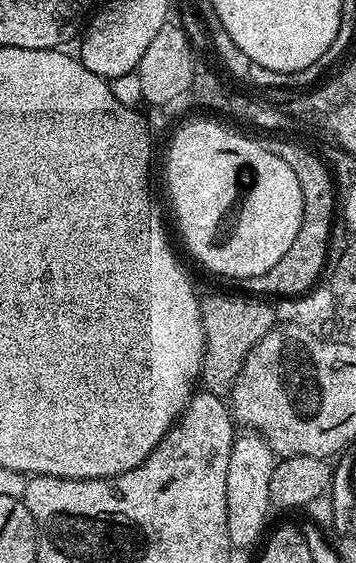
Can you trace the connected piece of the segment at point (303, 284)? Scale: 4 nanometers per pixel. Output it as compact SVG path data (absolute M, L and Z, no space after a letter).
M286 139L265 140L268 153L276 153L292 173L296 173L296 181L300 185L300 197L304 197L304 217L300 221L300 233L296 233L296 241L288 248L288 253L268 269L268 273L260 273L260 277L241 280L243 292L257 293L262 297L270 295L294 295L301 297L315 283L323 278L328 267L326 254L330 251L330 230L336 223L336 191L334 195L334 179L326 168L326 163L318 155L313 155L306 147L298 143L289 143Z

